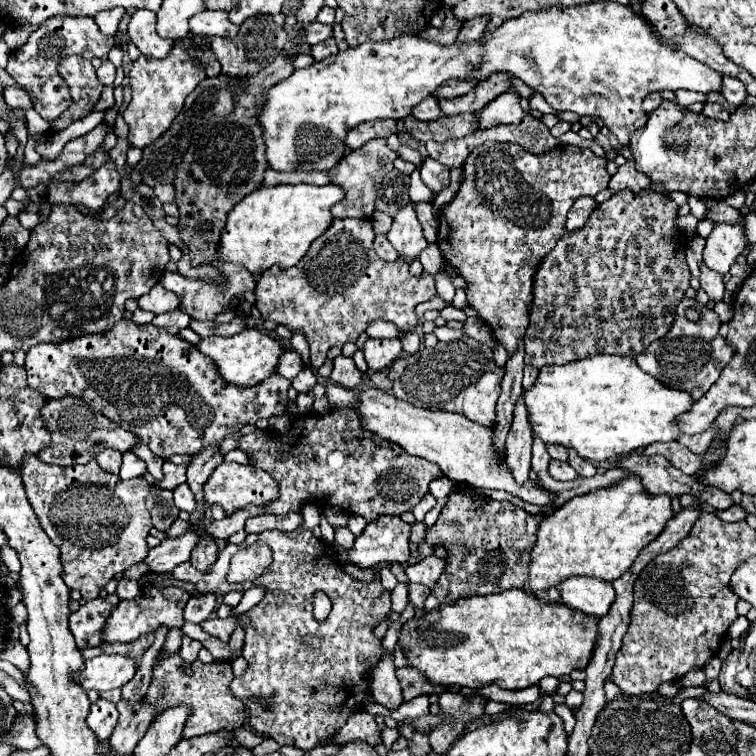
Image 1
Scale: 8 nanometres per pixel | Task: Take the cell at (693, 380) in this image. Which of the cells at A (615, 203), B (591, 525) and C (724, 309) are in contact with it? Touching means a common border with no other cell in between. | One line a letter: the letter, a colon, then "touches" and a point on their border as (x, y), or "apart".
A: touches (666, 332)
B: apart
C: touches (717, 315)

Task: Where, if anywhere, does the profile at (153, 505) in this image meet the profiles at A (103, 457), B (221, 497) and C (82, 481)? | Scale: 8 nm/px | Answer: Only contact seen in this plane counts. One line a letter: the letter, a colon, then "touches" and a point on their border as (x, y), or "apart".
A: apart
B: apart
C: touches (147, 507)

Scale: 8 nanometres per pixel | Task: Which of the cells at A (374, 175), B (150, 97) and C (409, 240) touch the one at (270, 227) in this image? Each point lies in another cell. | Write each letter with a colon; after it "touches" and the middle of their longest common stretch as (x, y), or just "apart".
A: touches (338, 200)
B: apart
C: apart

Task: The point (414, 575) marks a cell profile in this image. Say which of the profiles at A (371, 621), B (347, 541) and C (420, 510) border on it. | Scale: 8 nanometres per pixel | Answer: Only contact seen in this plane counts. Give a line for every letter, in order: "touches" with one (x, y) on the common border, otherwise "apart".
A: apart
B: apart
C: apart

